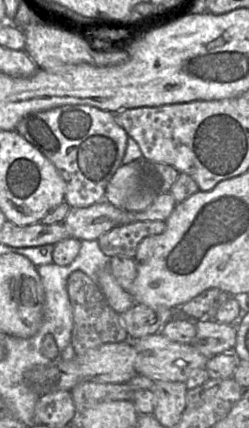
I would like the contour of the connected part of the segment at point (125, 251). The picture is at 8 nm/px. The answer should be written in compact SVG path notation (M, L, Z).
M139 221L117 226L103 234L98 243L109 258L114 256L134 258L140 242L152 235L159 235L166 229L165 221Z

